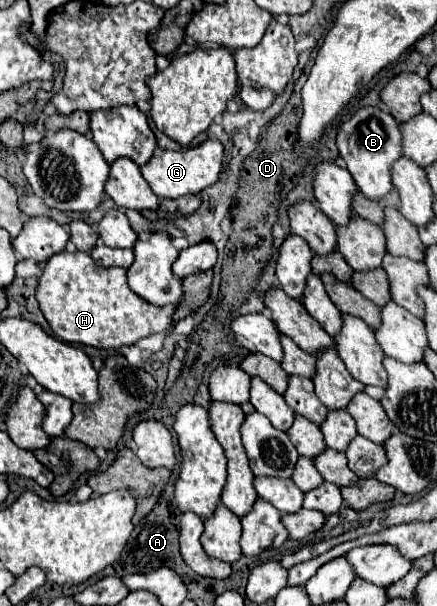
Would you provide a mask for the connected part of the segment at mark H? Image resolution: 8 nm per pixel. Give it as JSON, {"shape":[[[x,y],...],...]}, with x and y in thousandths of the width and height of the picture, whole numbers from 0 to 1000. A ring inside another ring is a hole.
{"shape":[[[142,414],[105,431],[87,460],[82,493],[128,556],[151,566],[188,566],[224,576],[275,576],[325,556],[366,550],[394,533],[389,523],[398,517],[398,503],[352,507],[316,493],[297,480],[279,441],[224,441],[201,417],[183,414]]]}

